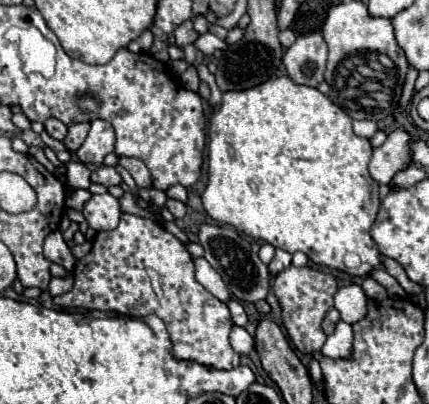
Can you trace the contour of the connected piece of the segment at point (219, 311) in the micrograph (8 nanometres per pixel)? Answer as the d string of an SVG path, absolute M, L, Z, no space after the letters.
M124 213L116 229L100 231L92 239L90 253L78 259L72 275L72 291L54 297L58 307L116 311L128 317L154 313L170 333L176 359L202 363L210 369L234 369L240 365L240 355L228 341L234 327L228 307L194 279L194 263L188 249L156 221Z

